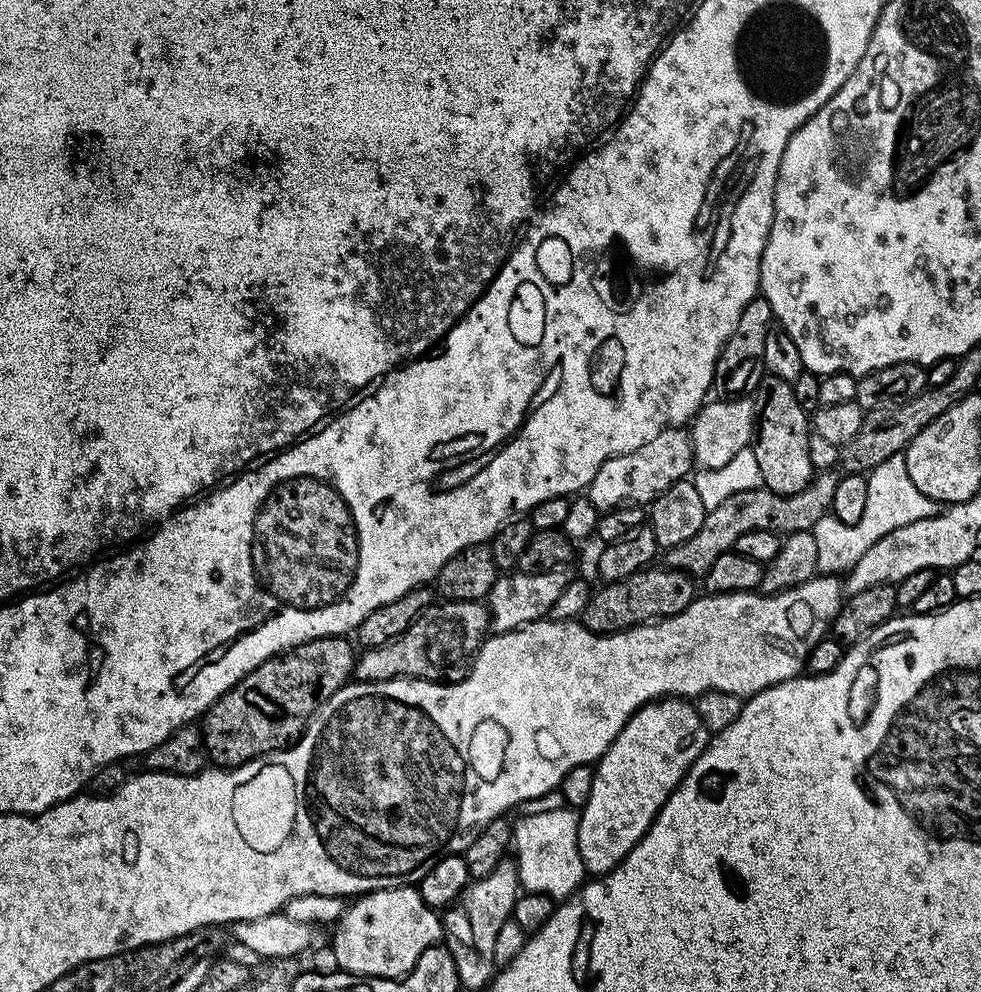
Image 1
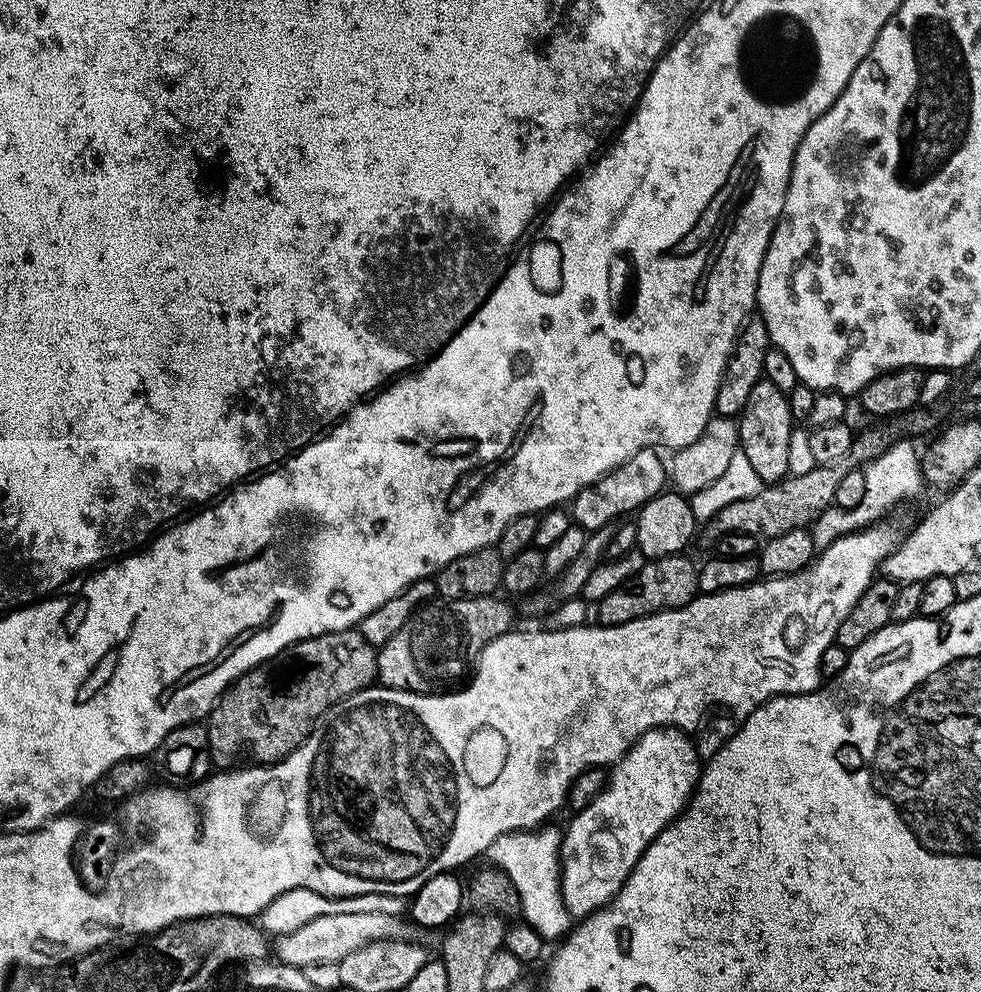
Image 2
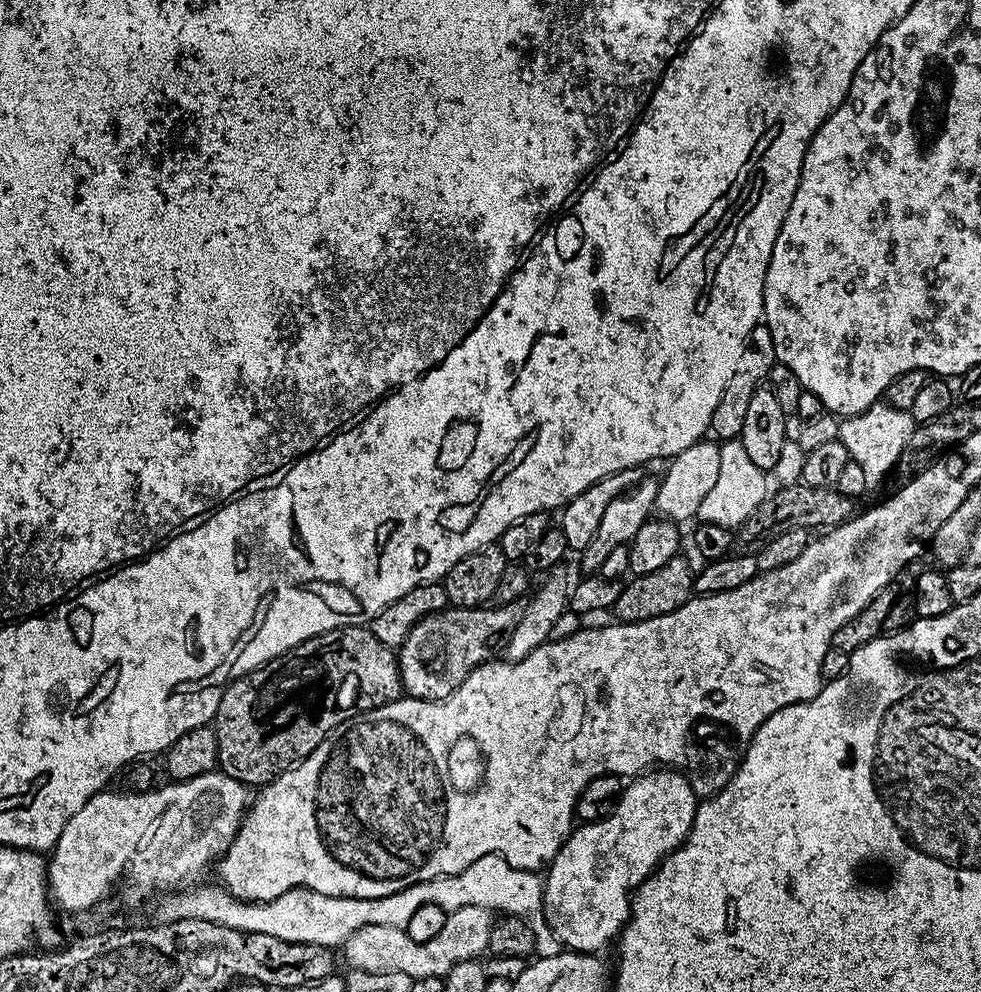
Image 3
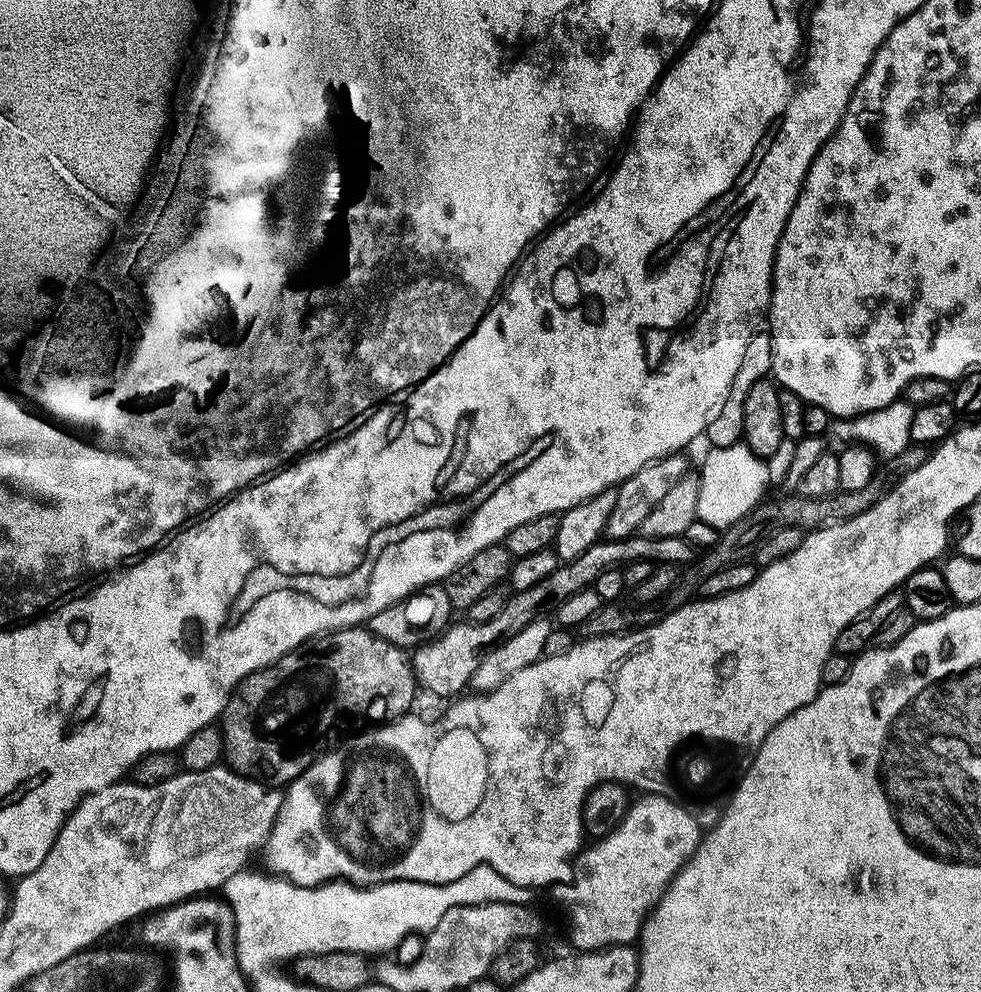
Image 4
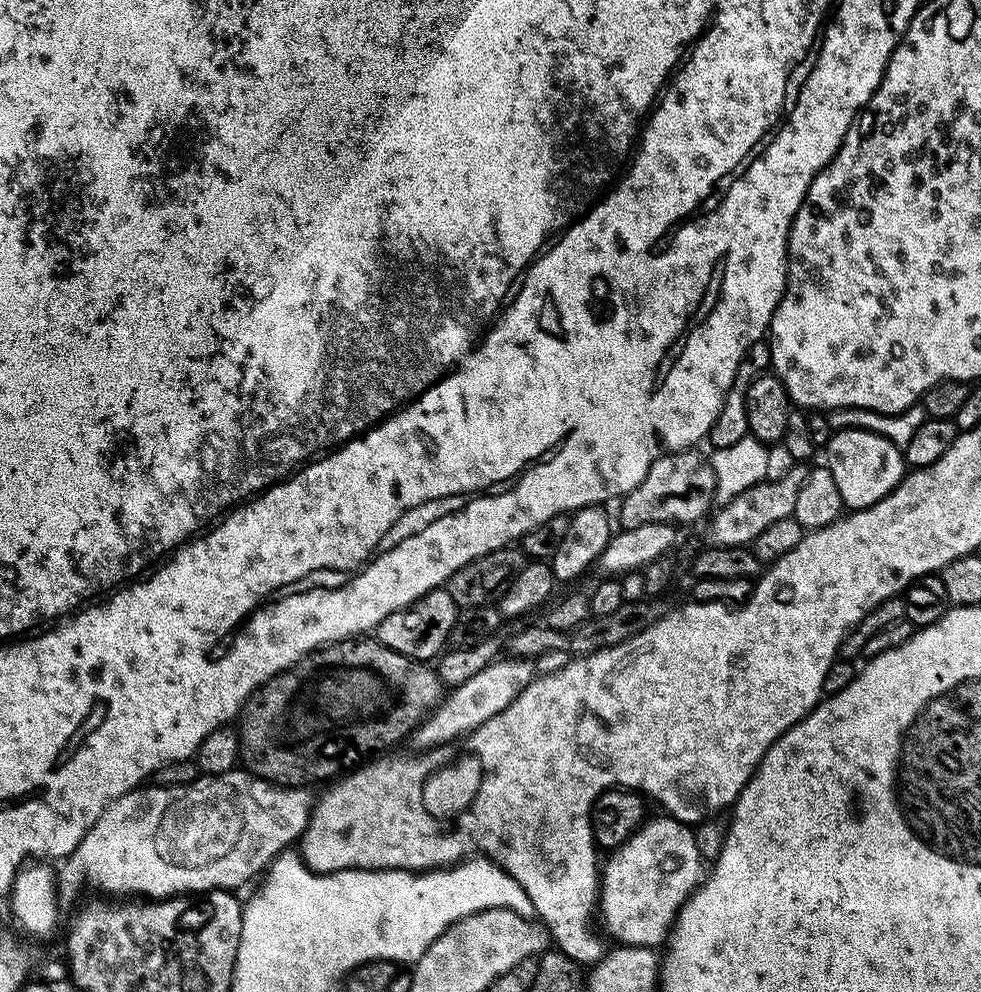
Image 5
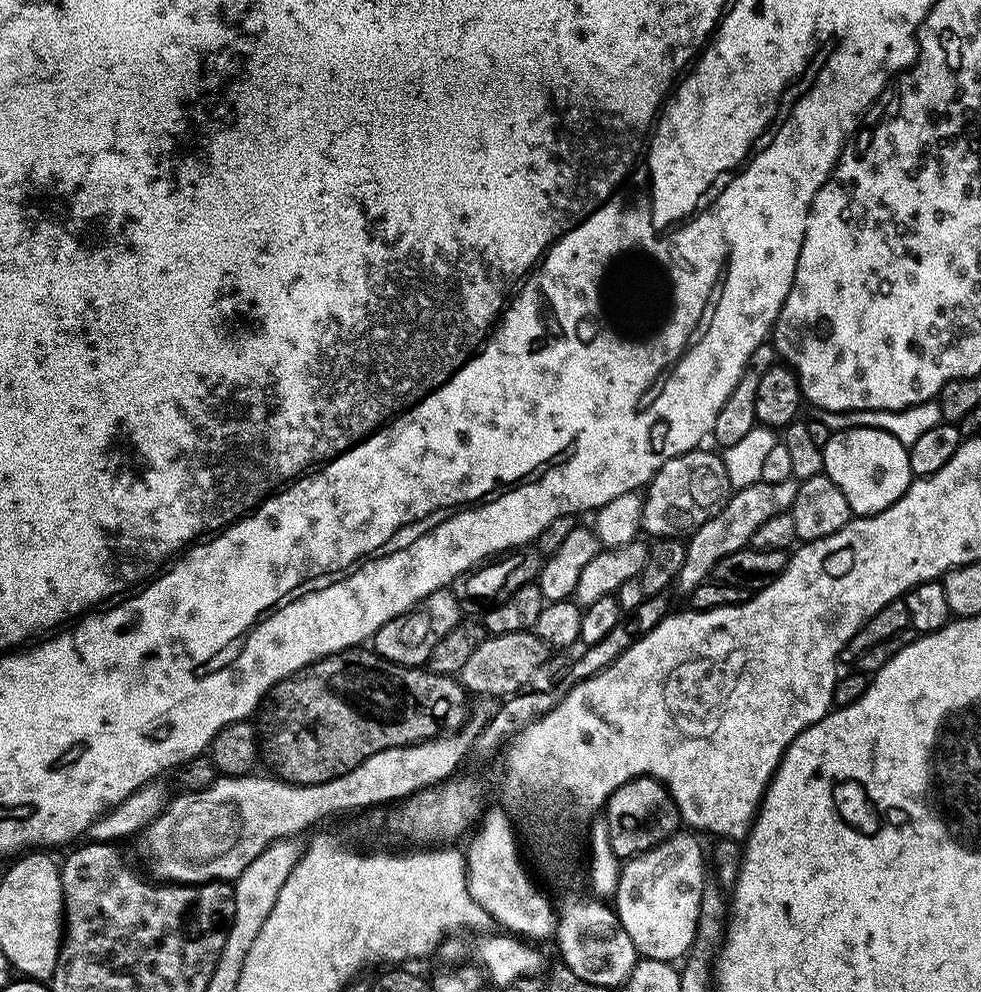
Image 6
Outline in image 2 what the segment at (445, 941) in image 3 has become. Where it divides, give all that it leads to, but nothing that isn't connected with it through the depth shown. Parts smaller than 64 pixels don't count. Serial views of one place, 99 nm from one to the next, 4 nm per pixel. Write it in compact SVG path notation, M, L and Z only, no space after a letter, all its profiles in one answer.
M378 911L320 915L299 927L297 931L279 935L274 942L274 954L280 963L305 970L314 964L338 964L363 945L380 940L405 939L408 932L402 921L400 916Z

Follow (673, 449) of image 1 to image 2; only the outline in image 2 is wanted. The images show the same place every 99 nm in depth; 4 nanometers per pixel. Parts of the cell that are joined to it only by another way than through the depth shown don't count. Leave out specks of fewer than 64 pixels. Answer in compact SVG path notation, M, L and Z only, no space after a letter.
M644 448L613 472L607 472L591 488L582 489L570 504L570 515L575 527L582 528L589 534L600 528L607 528L613 523L611 520L616 520L627 512L635 513L646 502L650 502L650 498L665 491L670 480L669 469L666 467L666 460L659 454L661 455L656 448Z

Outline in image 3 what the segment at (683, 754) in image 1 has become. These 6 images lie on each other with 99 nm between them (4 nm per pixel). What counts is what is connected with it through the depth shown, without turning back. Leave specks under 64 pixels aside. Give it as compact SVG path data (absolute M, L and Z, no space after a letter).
M664 766L659 770L649 770L635 778L629 779L625 783L624 791L620 794L620 801L614 806L614 810L608 816L604 816L601 820L593 820L591 822L581 823L579 826L573 827L572 833L569 834L567 842L560 847L558 854L552 859L551 864L547 865L546 873L543 877L544 882L544 920L548 923L548 929L554 934L557 945L563 946L565 949L574 952L583 952L585 954L596 954L604 948L608 943L615 941L625 924L628 922L628 913L632 911L632 897L637 888L639 888L647 876L651 876L653 872L659 868L660 863L665 860L673 850L683 844L688 837L690 826L694 822L694 814L696 813L696 806L698 803L698 795L692 789L693 781L687 775L676 772L680 770L673 770L671 767Z

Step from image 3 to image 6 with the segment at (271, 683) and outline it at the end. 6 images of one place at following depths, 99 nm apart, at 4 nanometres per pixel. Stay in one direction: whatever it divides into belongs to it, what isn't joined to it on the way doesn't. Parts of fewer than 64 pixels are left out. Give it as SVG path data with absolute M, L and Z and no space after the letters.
M368 646L347 648L345 652L336 652L333 656L324 656L321 660L316 660L312 664L307 664L304 668L299 668L292 676L287 676L285 680L279 680L268 691L268 695L264 697L258 709L260 720L255 721L256 731L260 738L260 756L263 763L264 760L268 763L269 769L267 768L267 771L273 777L282 779L287 784L321 784L322 782L330 782L334 778L354 770L354 766L366 762L366 758L370 758L370 754L378 754L378 750L397 748L407 744L421 744L422 741L433 739L441 735L441 733L451 734L463 728L470 716L470 713L468 713L468 699L470 699L469 693L456 676L439 676L436 672L428 671L427 667L424 666L407 668L401 664L395 664L386 658L382 658Z

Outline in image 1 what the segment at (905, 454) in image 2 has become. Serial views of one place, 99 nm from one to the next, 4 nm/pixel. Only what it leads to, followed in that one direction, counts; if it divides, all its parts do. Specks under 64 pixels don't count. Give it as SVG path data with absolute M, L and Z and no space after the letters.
M903 455L886 458L886 462L882 462L867 473L866 479L868 482L866 508L862 513L862 518L859 518L856 524L843 523L833 514L829 514L819 519L812 529L814 540L817 543L819 575L845 575L849 569L857 564L858 558L862 558L862 554L866 554L868 547L874 542L878 542L878 538L890 534L890 530L898 530L902 526L910 526L910 522L918 522L931 516L938 516L942 511L941 505L937 501L931 500L926 494L922 494L918 490L918 486L914 486L914 482L910 482L910 474L906 470Z

